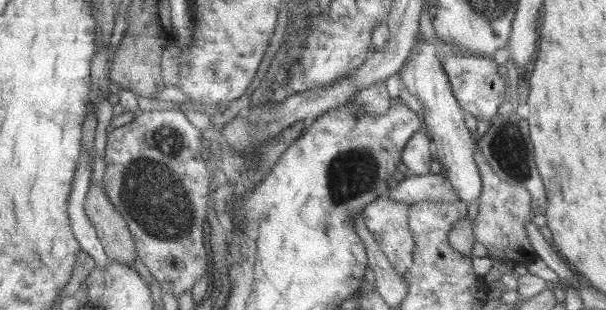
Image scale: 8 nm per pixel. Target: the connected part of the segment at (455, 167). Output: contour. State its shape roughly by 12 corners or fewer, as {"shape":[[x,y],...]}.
{"shape":[[414,43],[399,71],[457,199],[481,192],[438,47]]}

